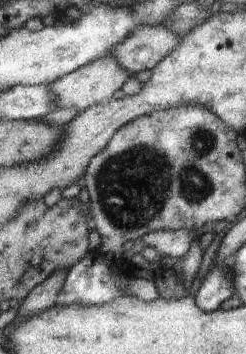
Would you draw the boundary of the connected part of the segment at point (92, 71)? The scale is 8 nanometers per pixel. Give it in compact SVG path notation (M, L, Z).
M111 54L100 57L97 60L90 61L89 64L82 68L76 69L74 72L68 73L65 77L54 81L47 87L54 94L54 105L57 109L73 107L77 111L85 111L87 108L93 108L96 105L104 104L113 97L113 93L117 93L123 84L128 81L131 73L118 64L116 58Z

